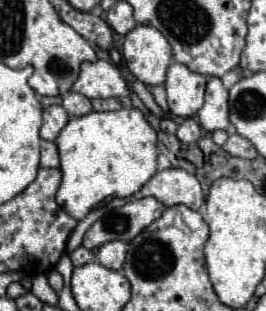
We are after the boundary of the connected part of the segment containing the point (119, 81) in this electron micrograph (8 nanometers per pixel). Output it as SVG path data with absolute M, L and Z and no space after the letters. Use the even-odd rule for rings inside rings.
M108 60L84 62L72 90L88 98L130 98L126 78L120 74L118 66Z

